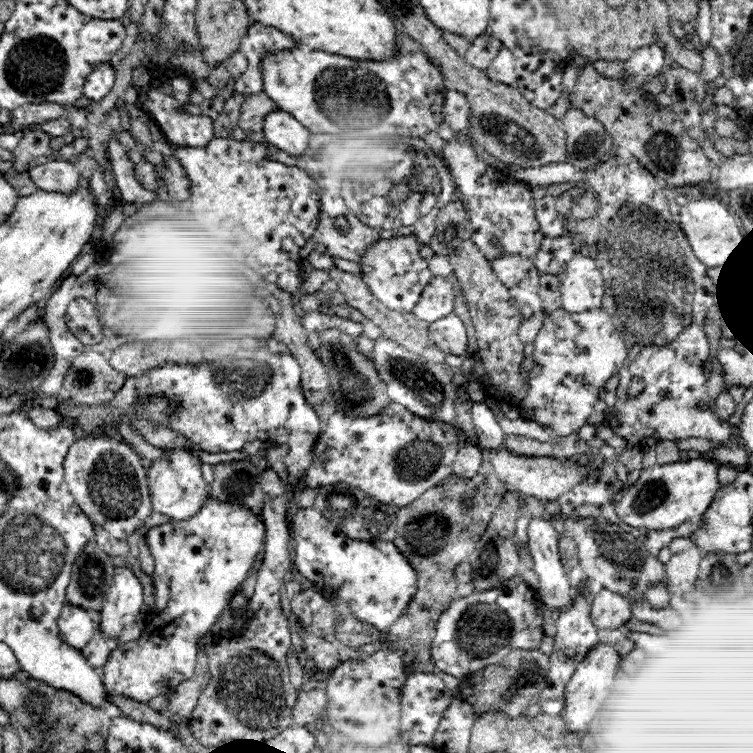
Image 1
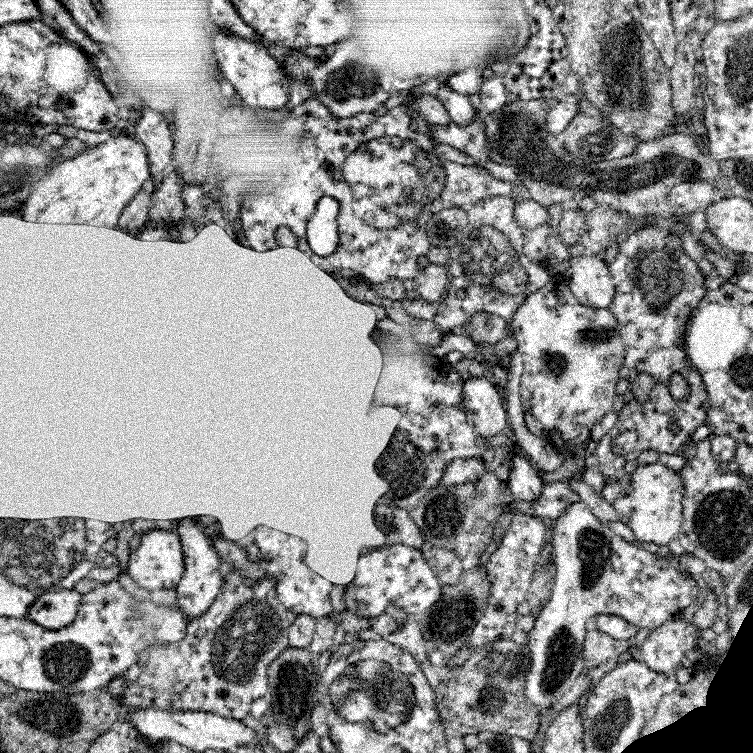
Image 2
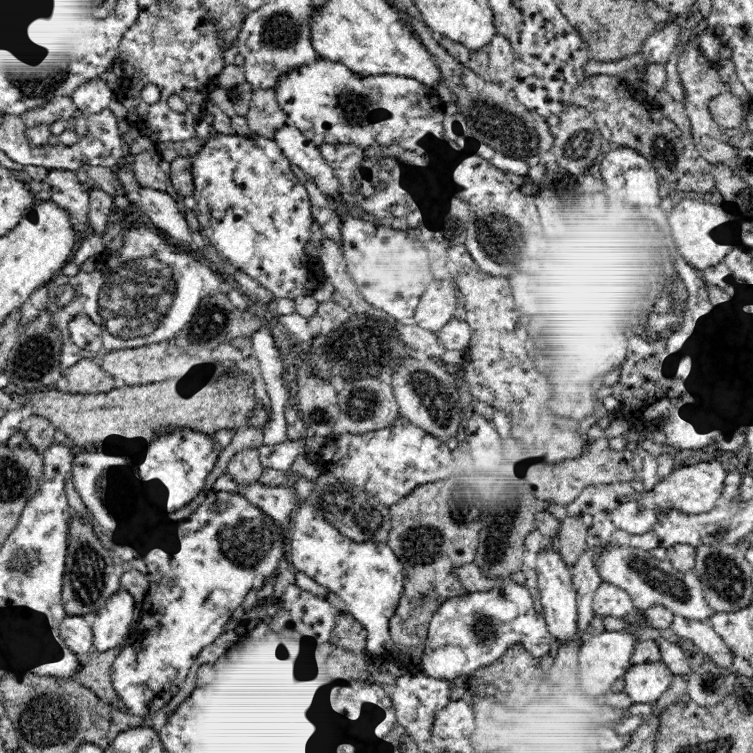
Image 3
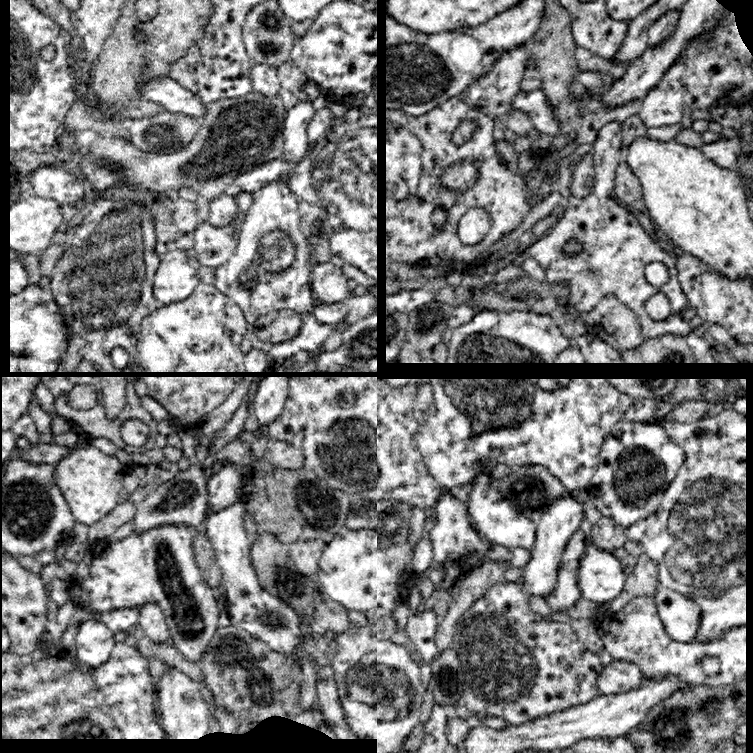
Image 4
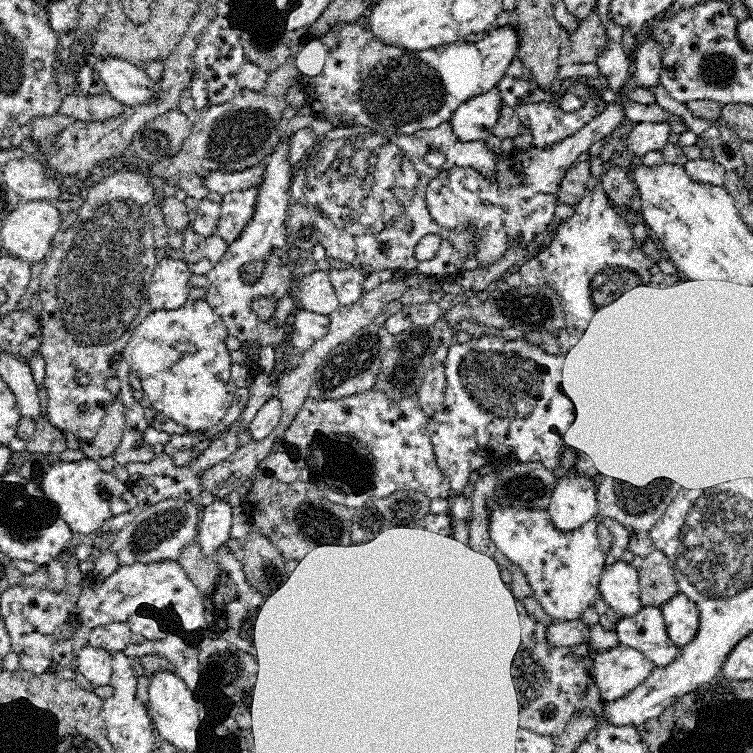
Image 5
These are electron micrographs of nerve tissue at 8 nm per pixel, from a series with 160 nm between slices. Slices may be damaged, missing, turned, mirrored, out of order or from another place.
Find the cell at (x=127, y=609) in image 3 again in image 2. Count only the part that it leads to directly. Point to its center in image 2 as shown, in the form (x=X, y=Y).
(x=158, y=564)

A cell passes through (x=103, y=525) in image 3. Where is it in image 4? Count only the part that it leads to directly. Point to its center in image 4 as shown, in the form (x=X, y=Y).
(x=636, y=462)

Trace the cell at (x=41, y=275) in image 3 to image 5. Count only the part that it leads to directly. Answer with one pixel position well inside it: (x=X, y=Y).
(x=698, y=224)

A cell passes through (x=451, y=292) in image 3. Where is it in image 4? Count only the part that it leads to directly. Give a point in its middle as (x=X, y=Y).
(x=328, y=284)

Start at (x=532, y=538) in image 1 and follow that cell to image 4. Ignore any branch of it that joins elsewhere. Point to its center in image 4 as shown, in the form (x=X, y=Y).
(x=222, y=490)

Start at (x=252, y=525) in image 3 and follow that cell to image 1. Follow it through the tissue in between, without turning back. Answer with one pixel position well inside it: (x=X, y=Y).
(x=200, y=563)

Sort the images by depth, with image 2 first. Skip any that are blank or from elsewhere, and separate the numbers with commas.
2, 4, 5, 1, 3

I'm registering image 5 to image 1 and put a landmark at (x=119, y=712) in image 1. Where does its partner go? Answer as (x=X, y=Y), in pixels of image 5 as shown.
(x=633, y=712)

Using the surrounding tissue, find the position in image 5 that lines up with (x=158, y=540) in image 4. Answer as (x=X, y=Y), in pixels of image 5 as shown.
(x=157, y=554)

